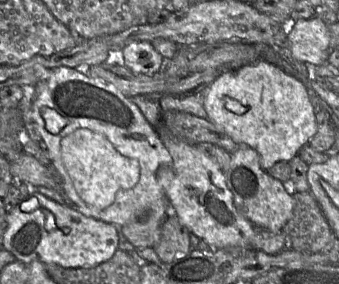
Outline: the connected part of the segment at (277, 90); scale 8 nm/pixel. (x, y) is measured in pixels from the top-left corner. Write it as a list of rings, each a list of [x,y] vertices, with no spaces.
[[[263,60],[221,74],[203,92],[203,101],[206,118],[239,145],[255,149],[265,171],[278,161],[289,162],[297,156],[318,129],[315,107],[306,87]]]

